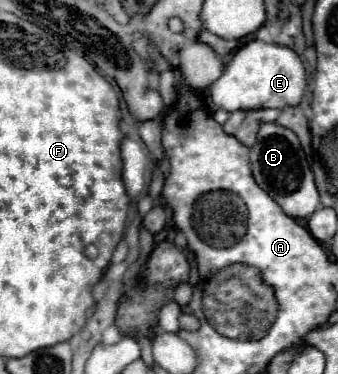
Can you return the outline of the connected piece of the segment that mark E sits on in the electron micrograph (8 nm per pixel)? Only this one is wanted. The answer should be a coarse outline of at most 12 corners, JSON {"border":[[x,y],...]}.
{"border":[[242,45],[212,85],[226,111],[282,109],[306,93],[300,57]]}

